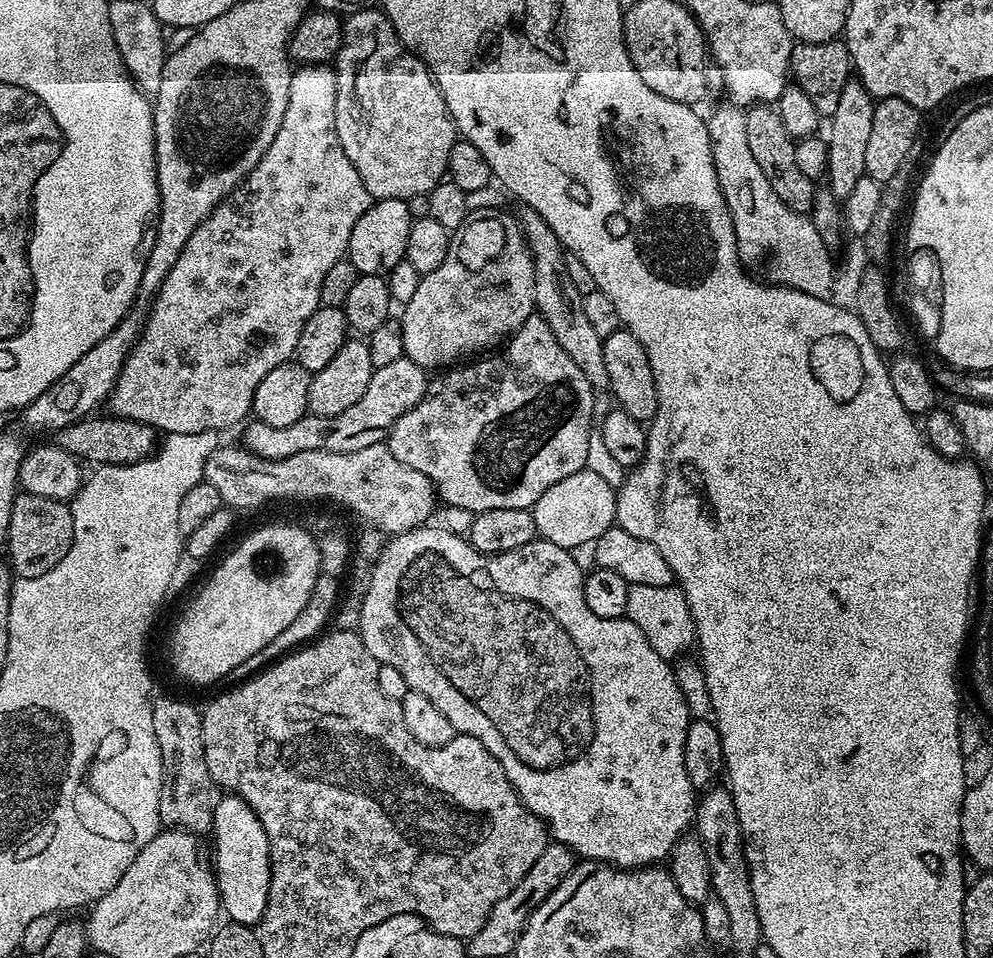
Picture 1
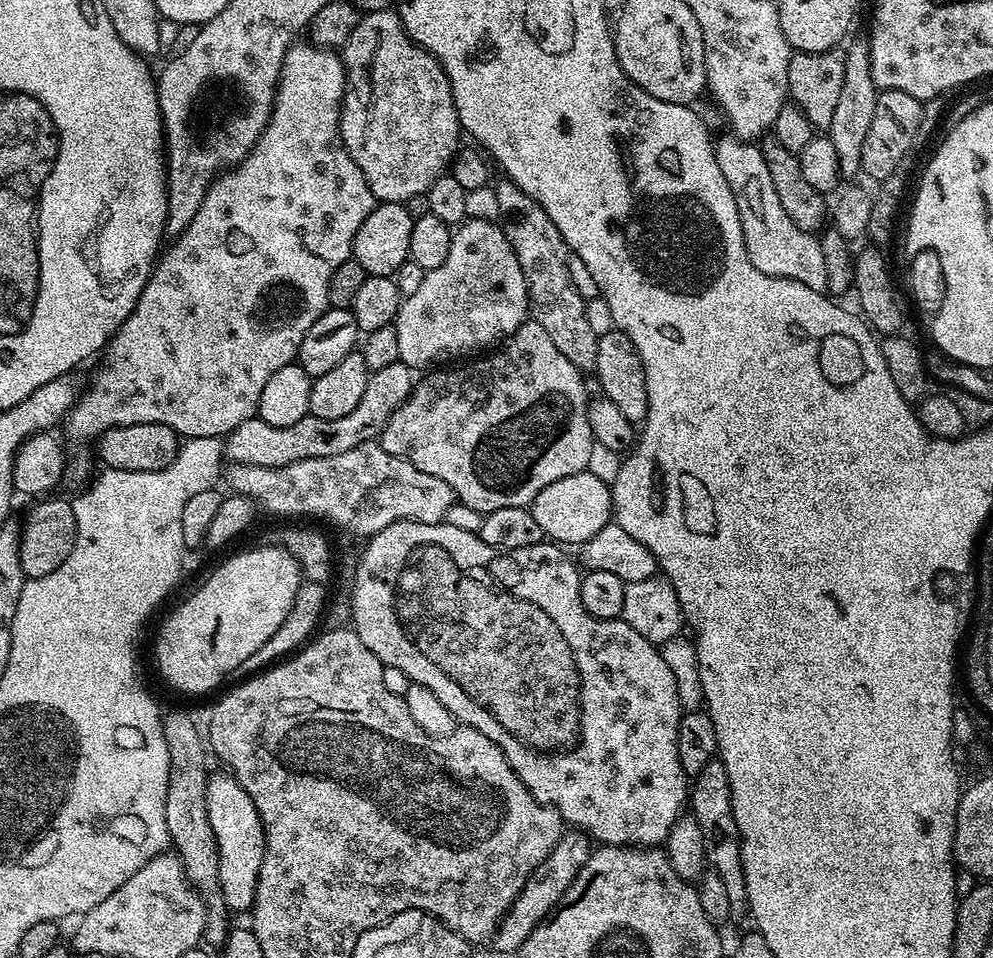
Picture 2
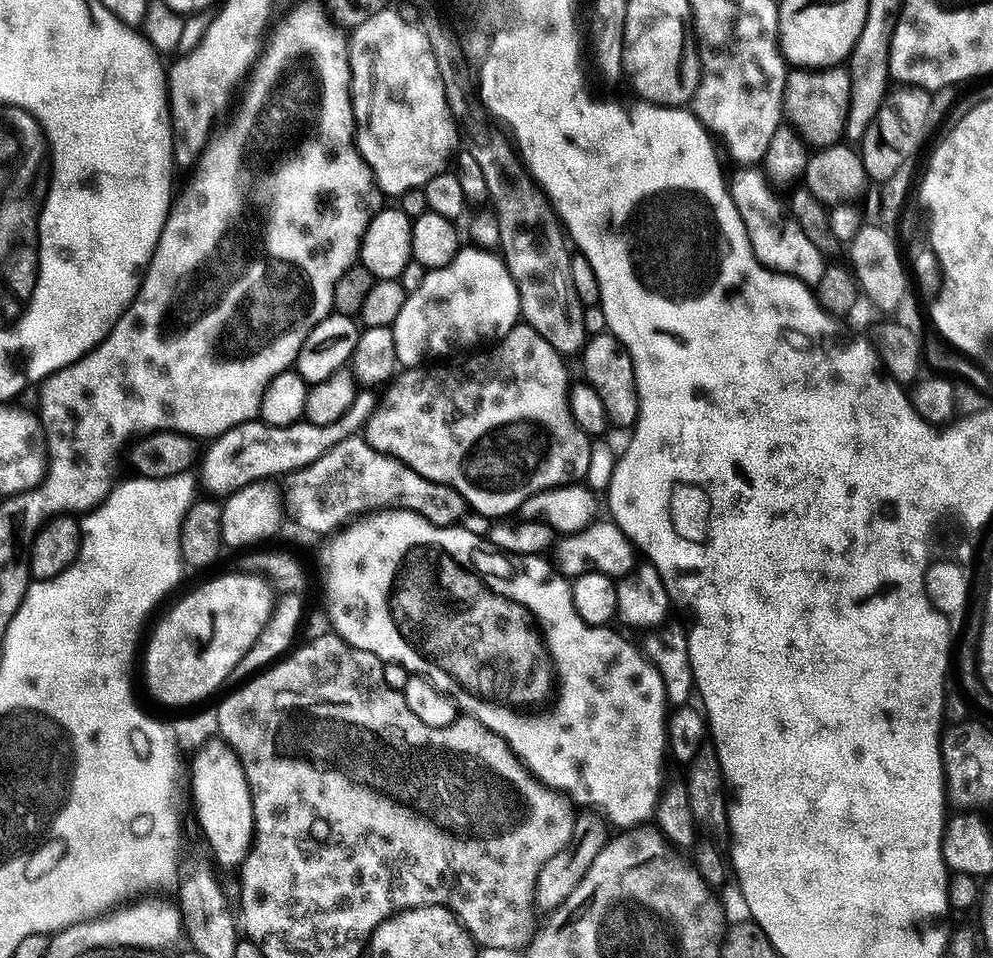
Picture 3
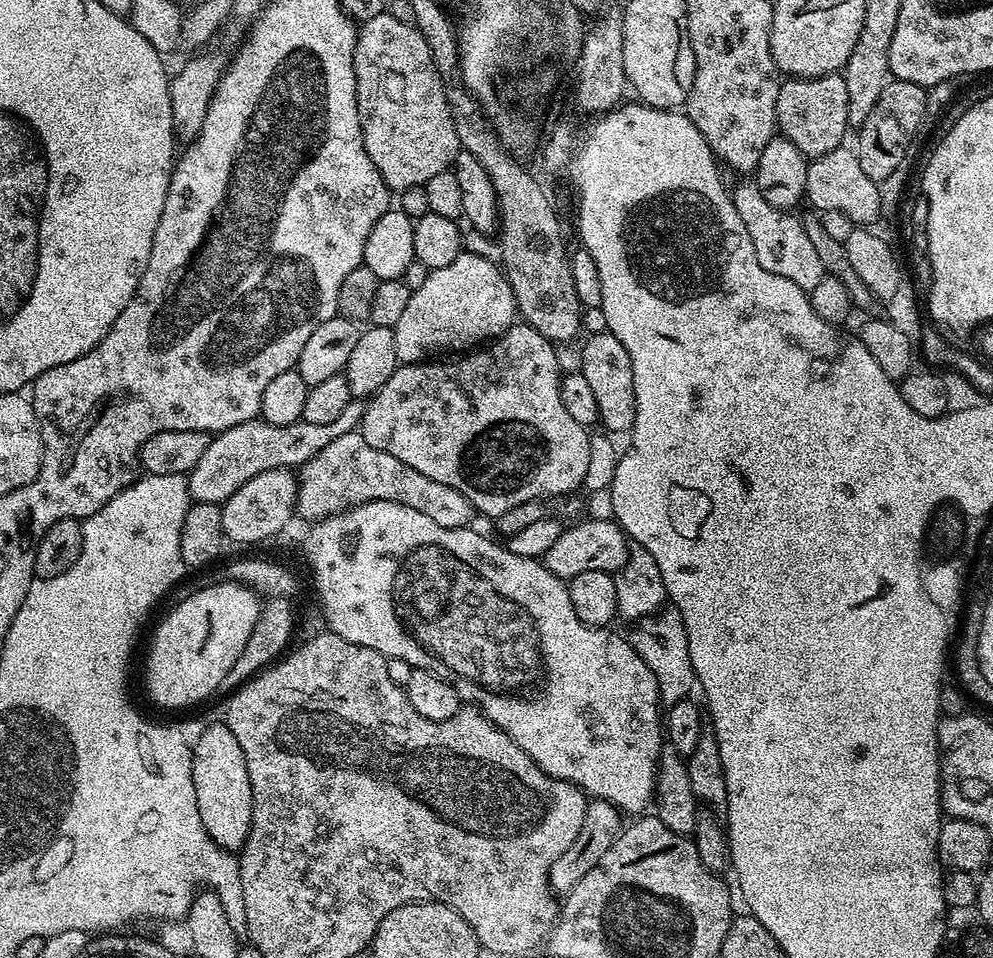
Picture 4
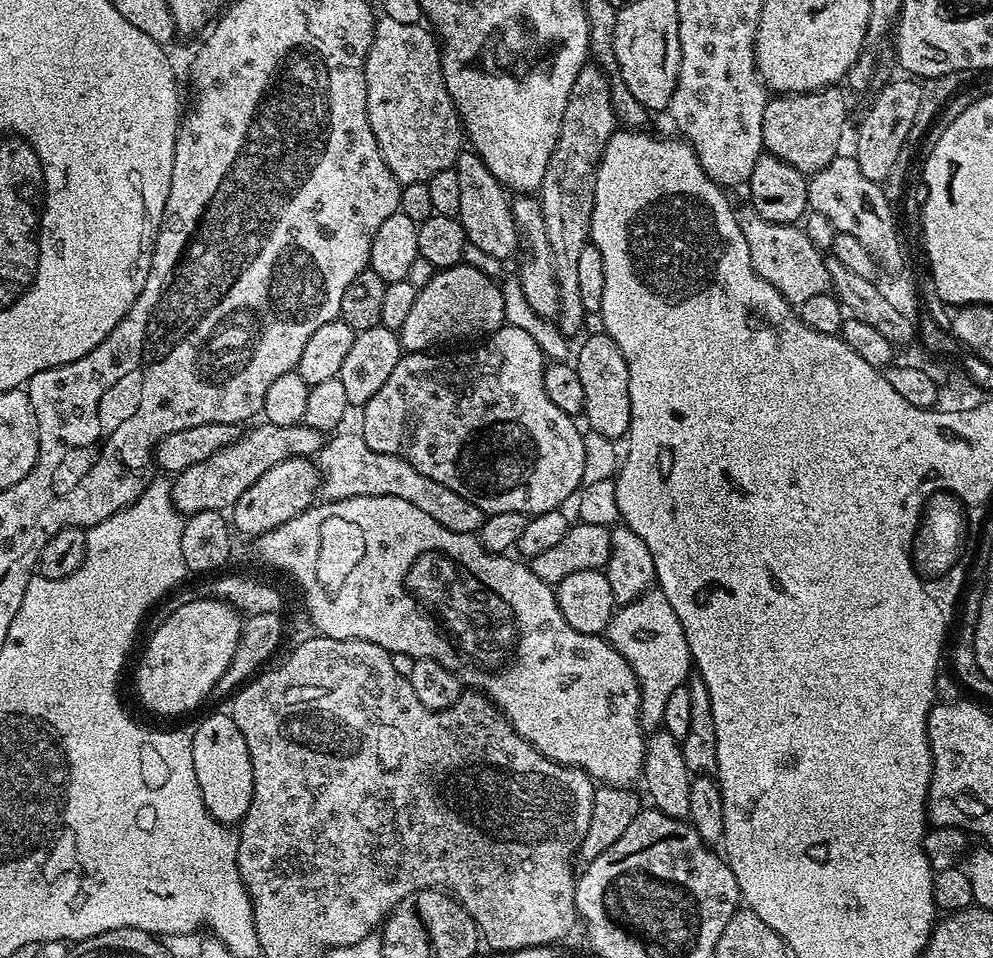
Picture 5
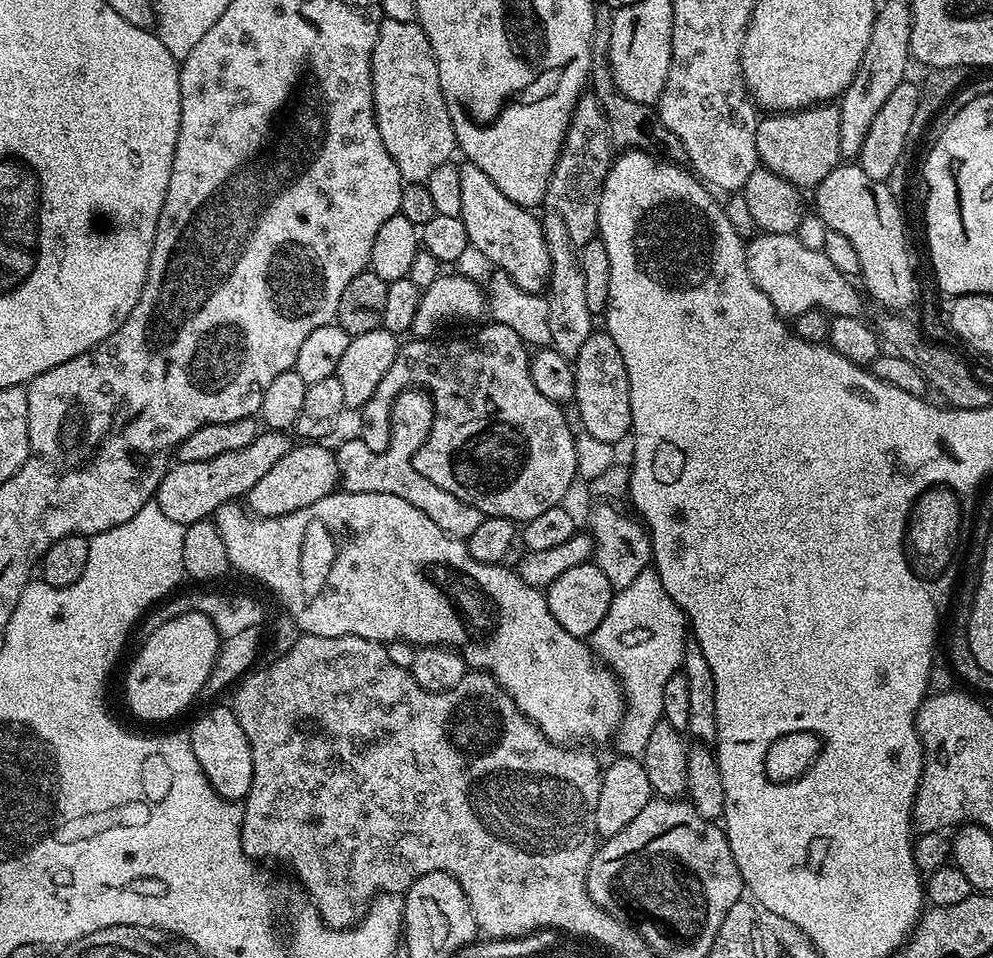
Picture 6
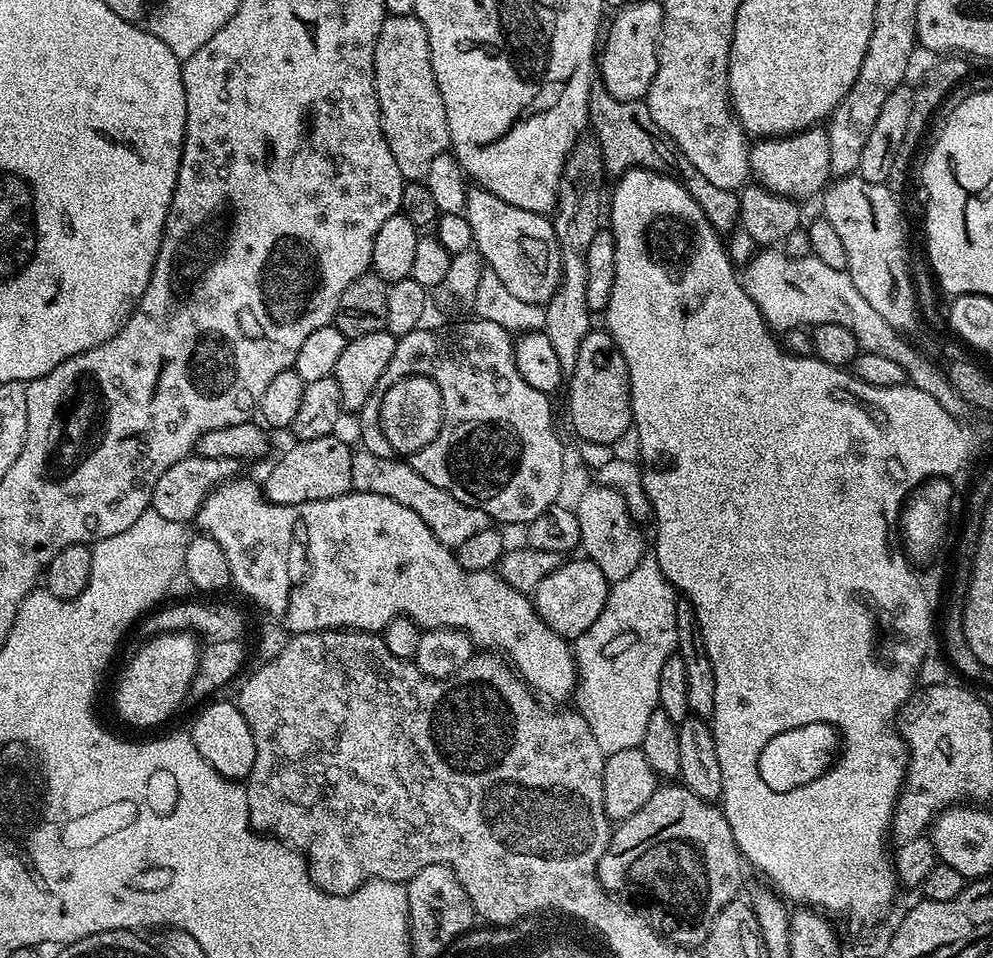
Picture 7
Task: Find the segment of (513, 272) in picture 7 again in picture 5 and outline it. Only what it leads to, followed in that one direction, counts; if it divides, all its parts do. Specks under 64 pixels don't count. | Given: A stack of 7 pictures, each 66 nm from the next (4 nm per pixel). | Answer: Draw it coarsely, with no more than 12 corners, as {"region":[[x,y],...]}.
{"region":[[477,152],[454,167],[467,243],[518,252],[510,196]]}

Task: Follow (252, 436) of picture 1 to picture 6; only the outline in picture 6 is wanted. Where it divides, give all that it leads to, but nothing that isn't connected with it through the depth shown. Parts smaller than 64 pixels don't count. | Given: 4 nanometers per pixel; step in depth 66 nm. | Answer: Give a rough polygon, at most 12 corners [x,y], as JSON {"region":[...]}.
{"region":[[264,430],[210,462],[173,463],[154,503],[185,526],[247,497],[294,447]]}

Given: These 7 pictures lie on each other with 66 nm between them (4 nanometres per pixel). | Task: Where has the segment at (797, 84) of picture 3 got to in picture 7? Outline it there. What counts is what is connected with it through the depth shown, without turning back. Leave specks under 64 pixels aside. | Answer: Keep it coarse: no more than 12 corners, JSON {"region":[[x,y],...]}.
{"region":[[813,126],[749,147],[761,188],[797,202],[830,183],[830,138]]}

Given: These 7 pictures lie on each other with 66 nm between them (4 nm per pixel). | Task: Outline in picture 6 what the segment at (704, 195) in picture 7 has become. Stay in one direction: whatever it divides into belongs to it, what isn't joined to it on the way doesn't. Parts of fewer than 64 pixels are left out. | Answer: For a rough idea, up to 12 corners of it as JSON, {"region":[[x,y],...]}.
{"region":[[596,9],[590,92],[620,150],[657,150],[684,147],[649,105],[616,89],[610,70],[613,9]]}

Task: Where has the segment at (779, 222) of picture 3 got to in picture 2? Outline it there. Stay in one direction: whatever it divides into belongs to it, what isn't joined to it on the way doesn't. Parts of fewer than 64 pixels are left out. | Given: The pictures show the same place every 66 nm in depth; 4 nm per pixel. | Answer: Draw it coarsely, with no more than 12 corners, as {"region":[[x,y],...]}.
{"region":[[715,141],[744,249],[762,274],[828,287],[819,239],[778,202],[766,158]]}

